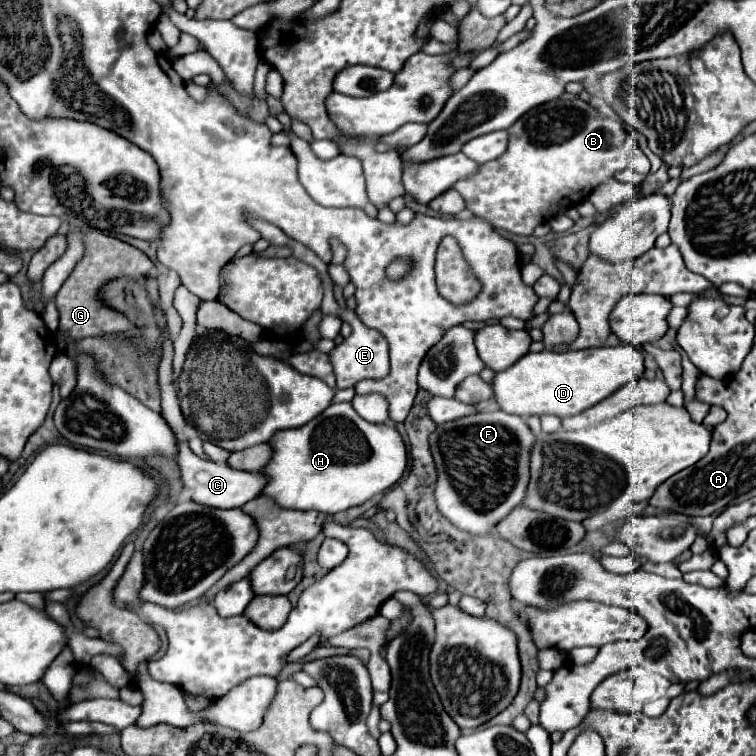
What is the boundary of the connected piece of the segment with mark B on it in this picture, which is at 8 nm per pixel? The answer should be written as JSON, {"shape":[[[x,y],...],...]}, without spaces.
{"shape":[[[578,98],[578,100],[552,100],[552,102],[546,102],[546,104],[542,104],[542,106],[536,106],[536,108],[532,108],[530,112],[526,112],[518,122],[514,122],[514,126],[508,128],[508,134],[510,134],[510,142],[508,142],[506,152],[504,152],[500,158],[482,164],[482,166],[478,168],[478,174],[474,174],[474,178],[466,178],[466,180],[462,180],[462,182],[456,182],[456,186],[454,186],[454,188],[462,194],[466,208],[468,208],[474,216],[486,218],[496,230],[502,228],[502,230],[508,230],[508,232],[512,232],[512,234],[530,236],[538,224],[542,224],[542,222],[546,222],[546,220],[550,218],[550,216],[546,216],[548,212],[552,212],[556,206],[576,206],[576,204],[580,204],[582,200],[586,200],[586,198],[590,196],[590,192],[592,192],[598,184],[602,184],[606,178],[614,176],[614,172],[632,168],[632,170],[636,170],[636,172],[640,172],[640,174],[648,174],[648,170],[650,170],[648,158],[646,158],[644,152],[638,148],[638,142],[636,142],[636,140],[630,142],[632,136],[626,132],[626,128],[624,128],[620,122],[616,122],[616,120],[610,120],[610,118],[600,116],[588,102],[584,102],[584,100],[580,100],[580,98]]]}

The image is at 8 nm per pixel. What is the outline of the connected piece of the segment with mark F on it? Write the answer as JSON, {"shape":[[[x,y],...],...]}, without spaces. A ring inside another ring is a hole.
{"shape":[[[502,410],[478,412],[436,426],[430,448],[438,468],[438,510],[458,528],[470,534],[488,534],[526,494],[530,480],[530,446],[536,436],[524,418]]]}

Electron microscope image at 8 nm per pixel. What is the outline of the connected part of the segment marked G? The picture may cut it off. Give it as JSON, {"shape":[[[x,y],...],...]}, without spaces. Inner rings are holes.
{"shape":[[[98,230],[88,232],[84,242],[86,242],[84,258],[76,264],[74,272],[70,274],[70,278],[64,282],[64,286],[58,290],[58,294],[54,298],[58,312],[60,312],[60,328],[58,328],[62,334],[62,338],[58,338],[58,350],[60,352],[66,350],[68,342],[78,340],[78,338],[108,336],[114,332],[130,330],[132,324],[120,312],[100,304],[98,292],[106,282],[110,282],[116,276],[142,278],[142,276],[150,274],[154,268],[154,264],[150,262],[150,258],[142,250],[138,250],[138,248],[134,248],[134,246],[114,238],[114,236],[106,236]]]}

